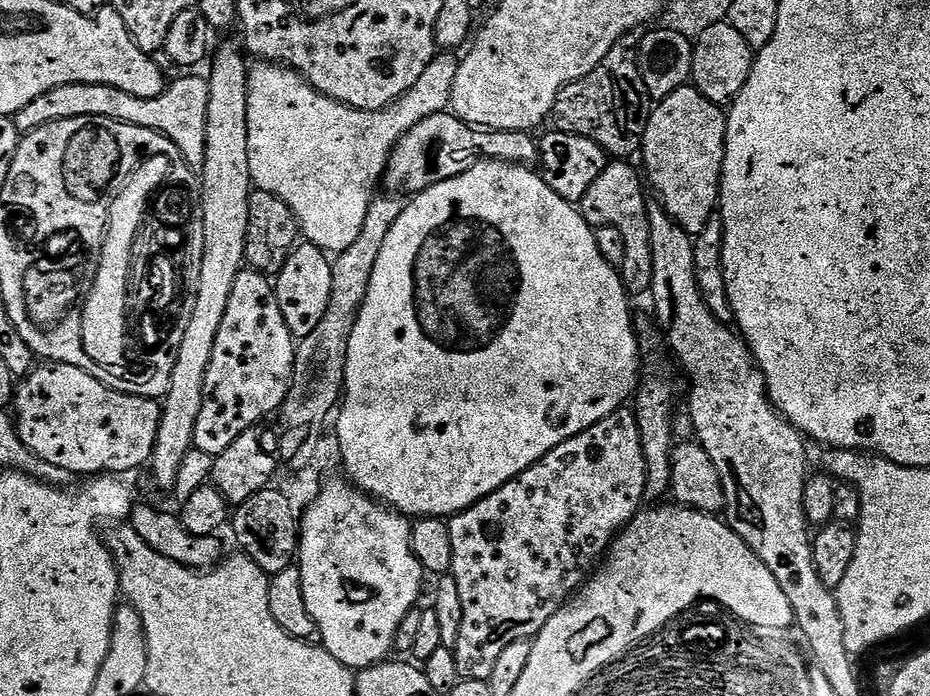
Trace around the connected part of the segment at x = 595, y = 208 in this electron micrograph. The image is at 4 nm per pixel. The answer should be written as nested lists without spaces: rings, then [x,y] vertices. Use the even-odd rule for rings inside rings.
[[[616,158],[608,163],[606,170],[602,170],[602,174],[598,174],[594,186],[586,190],[578,205],[586,223],[593,226],[602,224],[614,226],[622,233],[622,238],[626,242],[626,258],[618,265],[618,271],[624,280],[624,287],[632,294],[647,293],[652,287],[654,278],[654,258],[650,250],[650,222],[648,221],[649,197],[644,196],[644,188],[646,192],[645,181],[641,173],[640,176],[636,173],[632,162]]]

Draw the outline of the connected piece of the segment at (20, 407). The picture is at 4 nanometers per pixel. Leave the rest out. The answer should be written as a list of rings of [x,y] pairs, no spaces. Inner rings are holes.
[[[51,362],[41,363],[39,366],[33,367],[27,376],[19,381],[16,394],[14,397],[14,419],[16,422],[16,430],[20,433],[22,442],[31,450],[38,458],[42,458],[46,462],[50,462],[54,466],[62,466],[62,470],[70,470],[77,477],[92,478],[97,474],[124,474],[120,472],[132,472],[135,468],[140,468],[149,463],[152,459],[152,451],[156,445],[158,438],[158,426],[160,425],[161,405],[155,399],[148,399],[144,396],[132,395],[127,390],[121,390],[119,387],[111,384],[103,384],[98,382],[98,378],[94,378],[90,374],[86,374],[86,370],[78,370],[78,366],[70,366],[69,364],[53,364]]]

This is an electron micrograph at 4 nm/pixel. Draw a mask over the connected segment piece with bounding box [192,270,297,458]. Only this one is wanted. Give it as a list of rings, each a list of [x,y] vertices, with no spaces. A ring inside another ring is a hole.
[[[242,270],[230,290],[230,302],[226,302],[226,315],[218,326],[218,338],[214,338],[214,354],[210,354],[210,366],[206,366],[206,382],[202,386],[202,410],[198,410],[198,422],[194,426],[192,443],[212,457],[218,457],[234,438],[257,427],[271,412],[279,413],[292,385],[292,367],[296,357],[297,341],[282,318],[273,281],[261,272]]]

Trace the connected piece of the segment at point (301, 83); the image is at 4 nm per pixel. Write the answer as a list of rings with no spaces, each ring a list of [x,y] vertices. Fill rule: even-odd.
[[[440,52],[436,57],[428,63],[426,70],[422,72],[420,78],[414,87],[406,94],[400,96],[394,101],[380,109],[378,112],[367,112],[366,110],[358,110],[350,107],[349,104],[340,104],[336,100],[331,100],[329,96],[323,96],[317,92],[313,84],[309,84],[303,76],[294,68],[289,68],[280,62],[256,62],[248,69],[248,101],[246,102],[246,130],[248,131],[248,149],[250,150],[250,178],[253,185],[259,191],[269,192],[278,198],[282,198],[282,202],[286,202],[286,206],[290,206],[290,210],[294,214],[303,239],[309,244],[313,244],[316,248],[322,248],[329,254],[339,254],[345,252],[351,244],[358,239],[358,234],[362,234],[362,222],[366,222],[366,210],[374,199],[374,193],[377,191],[377,184],[384,175],[384,169],[388,166],[388,160],[392,156],[394,146],[399,140],[409,132],[418,122],[422,122],[426,118],[430,118],[434,114],[445,112],[449,109],[452,100],[452,92],[454,80],[457,78],[458,66],[460,65],[459,57],[452,52]]]

